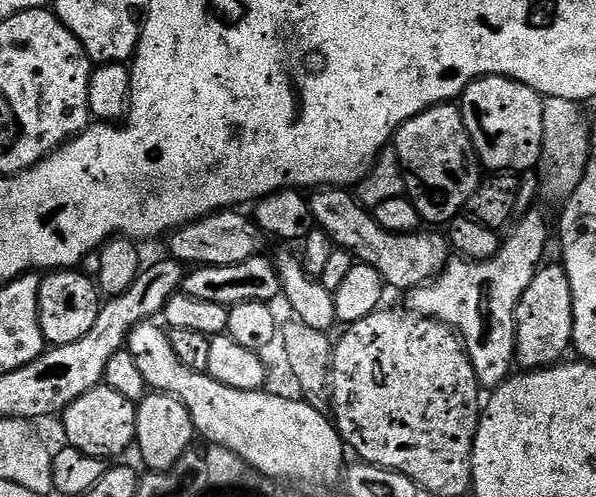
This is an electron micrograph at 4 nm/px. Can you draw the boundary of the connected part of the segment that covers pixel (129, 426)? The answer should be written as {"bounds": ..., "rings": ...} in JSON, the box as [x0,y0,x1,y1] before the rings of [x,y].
{"bounds":[62,384,137,460],"rings":[[[106,384],[95,386],[90,392],[78,396],[65,408],[62,415],[67,445],[86,452],[86,456],[98,456],[105,460],[116,460],[119,454],[133,449],[136,440],[137,403],[126,400],[122,392],[114,392]]]}

